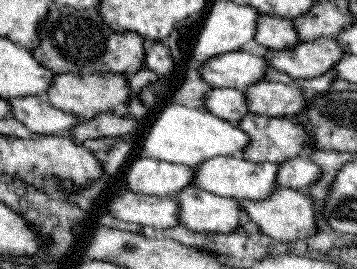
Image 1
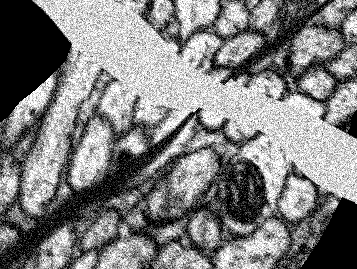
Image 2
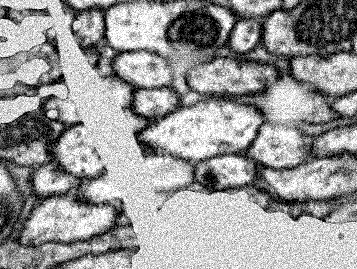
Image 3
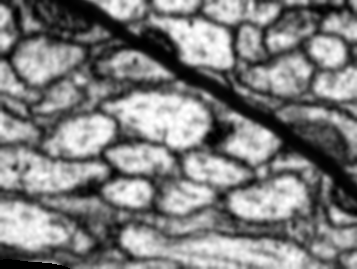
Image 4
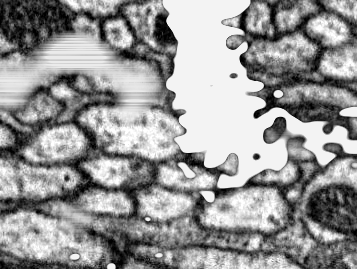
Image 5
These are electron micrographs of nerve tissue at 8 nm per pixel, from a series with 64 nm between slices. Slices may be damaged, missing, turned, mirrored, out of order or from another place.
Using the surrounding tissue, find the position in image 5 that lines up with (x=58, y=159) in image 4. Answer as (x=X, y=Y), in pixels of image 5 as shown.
(x=51, y=168)

